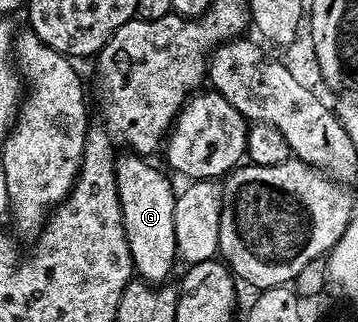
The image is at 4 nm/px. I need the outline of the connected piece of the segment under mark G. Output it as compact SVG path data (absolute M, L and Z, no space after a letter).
M132 151L124 155L116 158L117 190L133 271L140 280L148 281L150 285L160 285L172 278L169 276L173 273L173 264L179 261L175 243L177 193L172 183L149 162L152 160Z

